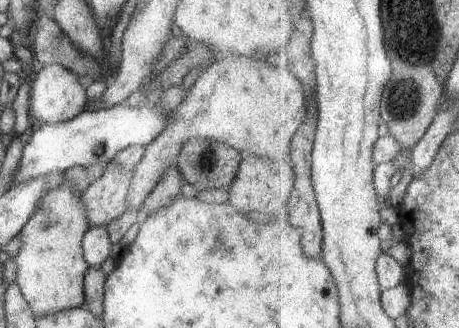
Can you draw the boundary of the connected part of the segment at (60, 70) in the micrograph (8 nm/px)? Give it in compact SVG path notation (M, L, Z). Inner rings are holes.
M63 65L36 67L35 80L30 88L29 116L33 126L67 122L86 110L86 83Z

